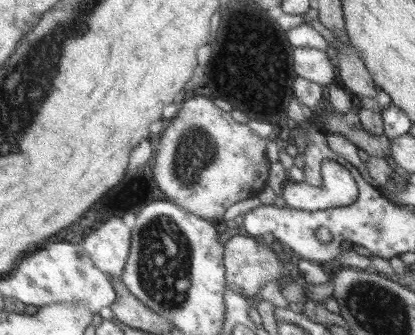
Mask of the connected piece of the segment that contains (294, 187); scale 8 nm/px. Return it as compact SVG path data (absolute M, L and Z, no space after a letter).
M347 179L347 189L339 189L337 185L325 189L325 187L313 187L305 181L287 181L281 188L281 199L285 205L295 210L323 211L325 209L348 206L357 198L357 186L355 181Z

